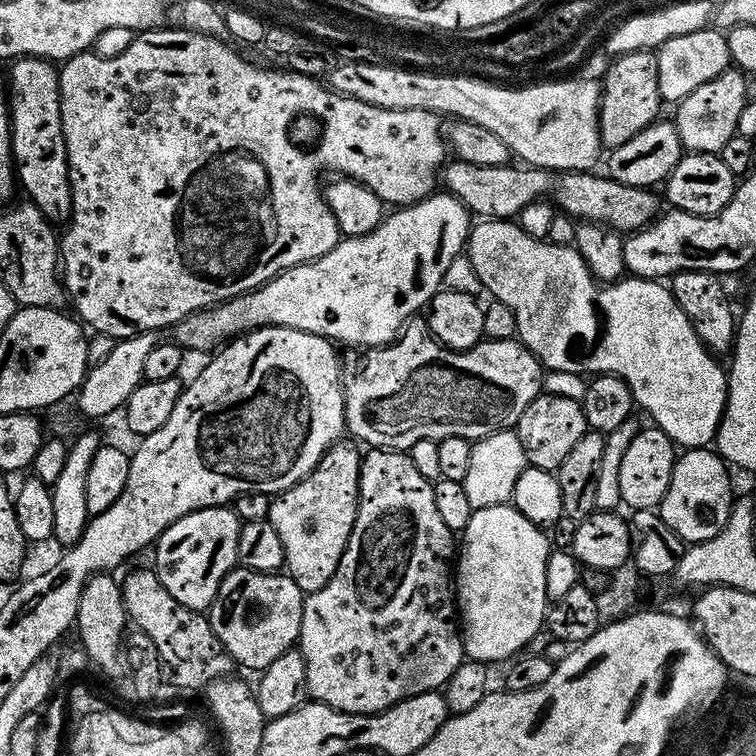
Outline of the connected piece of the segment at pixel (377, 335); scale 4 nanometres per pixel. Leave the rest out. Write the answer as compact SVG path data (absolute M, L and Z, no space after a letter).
M447 190L433 191L425 200L397 207L393 212L396 212L393 216L392 213L385 215L372 232L341 239L334 250L322 254L317 260L308 260L305 264L287 268L285 272L265 282L261 288L243 292L241 296L235 296L223 304L203 308L200 312L182 318L174 325L175 343L185 350L193 348L196 352L204 352L207 348L215 349L223 345L226 338L235 338L245 330L266 328L269 324L318 334L341 345L361 344L364 350L392 343L404 325L419 313L416 311L419 308L421 311L432 295L440 291L446 270L450 270L450 262L457 260L465 251L470 231L467 206Z

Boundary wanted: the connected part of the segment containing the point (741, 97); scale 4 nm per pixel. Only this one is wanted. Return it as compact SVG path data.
M727 70L718 74L717 77L711 78L710 81L703 82L689 96L675 105L674 123L680 135L680 143L688 152L715 152L718 154L722 150L722 146L726 146L726 142L730 142L730 138L736 135L738 114L742 114L742 106L747 104L750 99L748 84L744 79L746 76L743 71Z

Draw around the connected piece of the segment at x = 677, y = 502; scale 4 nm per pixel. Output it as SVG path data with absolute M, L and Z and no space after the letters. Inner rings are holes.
M711 447L690 448L677 455L674 470L670 474L670 486L666 486L658 513L662 522L685 545L706 542L717 536L722 526L726 526L734 499L732 476L728 471L730 468L724 457Z

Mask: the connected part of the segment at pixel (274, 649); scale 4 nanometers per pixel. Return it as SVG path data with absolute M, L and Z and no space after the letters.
M234 567L222 578L214 602L206 610L220 647L237 665L262 670L300 639L305 593L287 574Z

